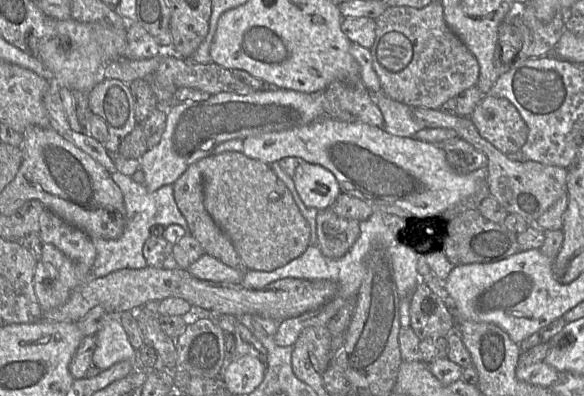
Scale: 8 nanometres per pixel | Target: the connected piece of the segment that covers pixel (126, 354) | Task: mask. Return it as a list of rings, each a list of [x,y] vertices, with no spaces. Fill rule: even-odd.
[[[118,319],[103,325],[94,335],[96,347],[92,364],[104,371],[121,361],[130,361],[134,369],[141,369],[138,351],[131,345],[128,336]]]

